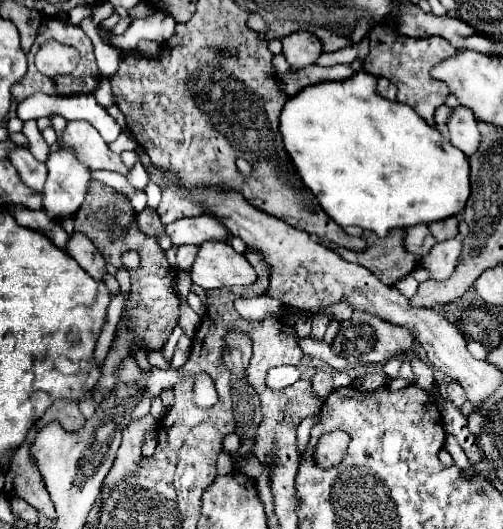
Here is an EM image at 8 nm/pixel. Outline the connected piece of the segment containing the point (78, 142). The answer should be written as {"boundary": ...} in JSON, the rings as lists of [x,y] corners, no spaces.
{"boundary":[[[69,122],[63,132],[63,144],[53,144],[53,150],[71,146],[77,152],[77,158],[85,162],[93,170],[111,170],[121,176],[127,176],[131,168],[127,168],[119,154],[111,152],[101,134],[89,122]]]}

